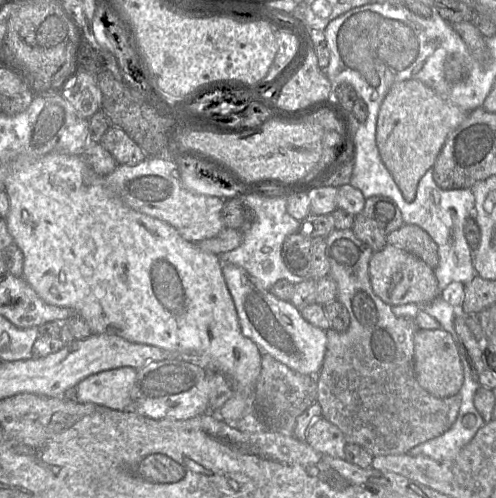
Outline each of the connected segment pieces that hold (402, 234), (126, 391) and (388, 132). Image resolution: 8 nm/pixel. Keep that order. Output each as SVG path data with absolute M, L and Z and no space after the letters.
M404 224L386 237L387 243L415 255L434 269L438 265L438 247L429 234L414 224Z
M131 366L92 374L76 386L78 402L93 403L114 410L127 410L136 376L137 369Z
M404 80L392 85L379 110L376 125L376 144L382 162L392 175L407 202L415 199L419 180L427 170L434 166L448 135L464 121L467 113L441 98L419 80Z

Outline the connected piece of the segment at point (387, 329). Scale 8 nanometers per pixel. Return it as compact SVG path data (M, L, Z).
M334 229L326 237L326 256L330 264L328 275L336 283L336 300L346 307L350 325L345 332L332 328L326 331L323 366L315 376L316 401L321 406L321 416L341 430L347 443L358 444L373 456L399 455L449 430L457 419L461 396L458 393L438 398L419 385L414 370L414 335L419 328L415 319L396 316L392 306L374 293L369 276L369 262L373 254L372 248L360 241L352 229Z

